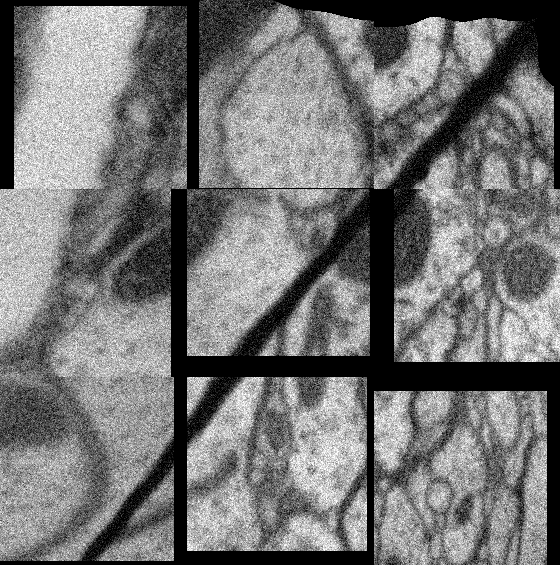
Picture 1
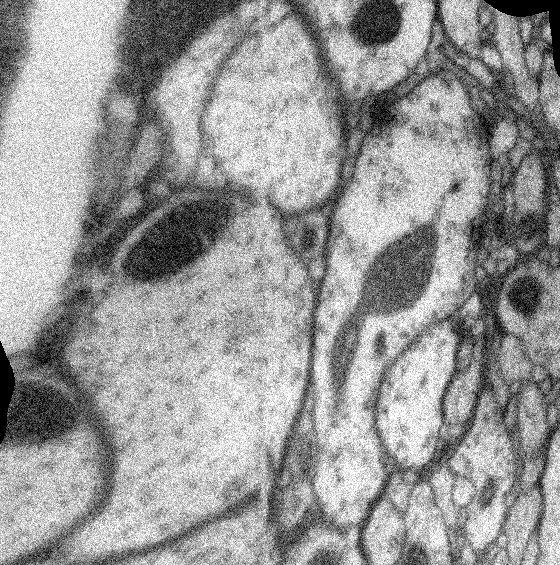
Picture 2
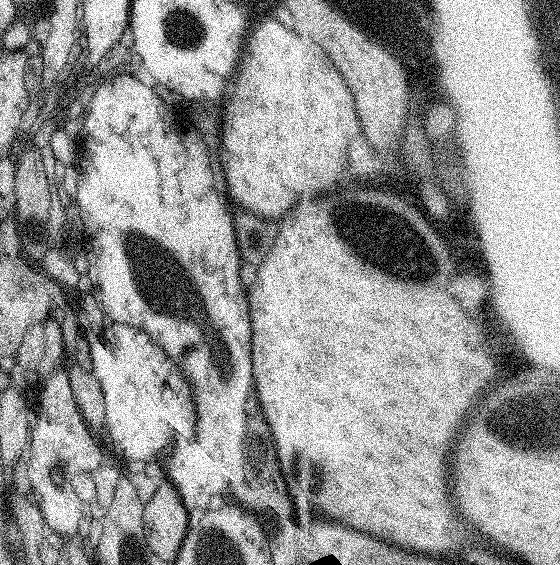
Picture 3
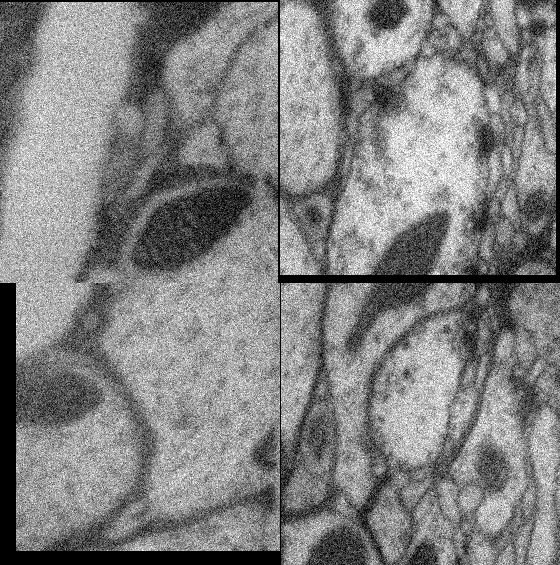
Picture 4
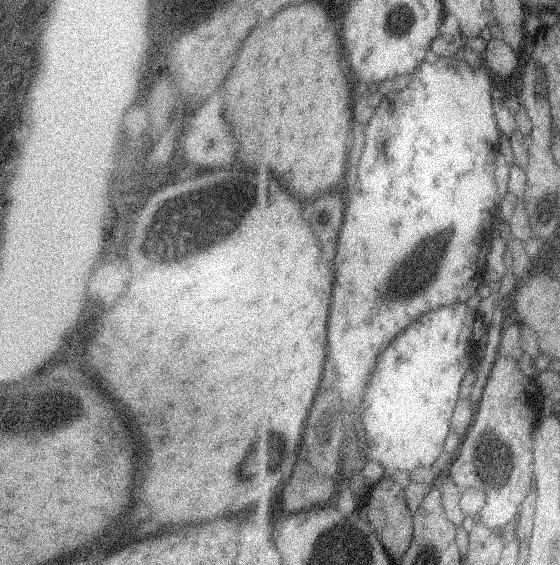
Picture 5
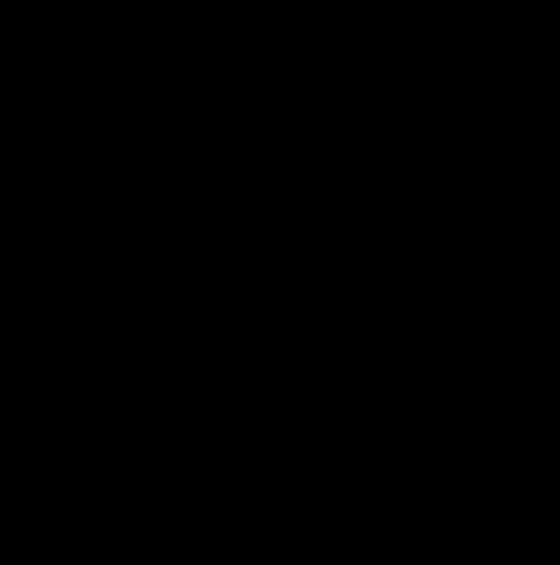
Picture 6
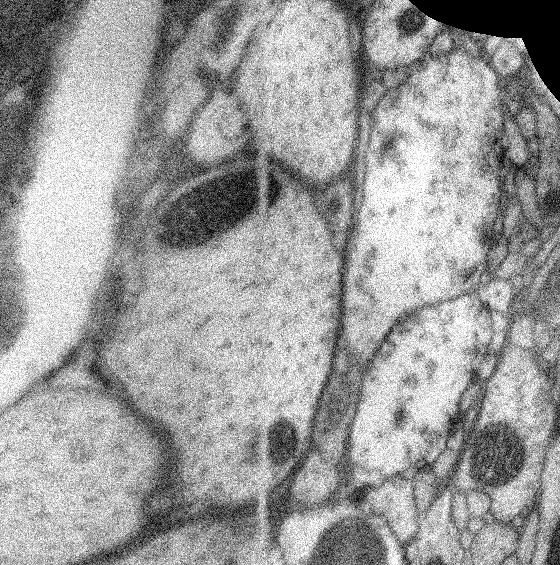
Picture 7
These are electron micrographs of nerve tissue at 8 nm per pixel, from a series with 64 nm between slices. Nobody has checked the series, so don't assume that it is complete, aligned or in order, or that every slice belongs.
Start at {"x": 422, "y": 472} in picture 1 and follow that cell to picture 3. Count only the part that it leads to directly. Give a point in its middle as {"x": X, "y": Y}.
{"x": 103, "y": 479}

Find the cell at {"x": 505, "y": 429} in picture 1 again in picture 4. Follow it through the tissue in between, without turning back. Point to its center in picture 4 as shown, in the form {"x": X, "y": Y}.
{"x": 546, "y": 433}

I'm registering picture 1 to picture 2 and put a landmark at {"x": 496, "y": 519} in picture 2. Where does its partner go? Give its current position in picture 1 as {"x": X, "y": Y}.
{"x": 479, "y": 529}

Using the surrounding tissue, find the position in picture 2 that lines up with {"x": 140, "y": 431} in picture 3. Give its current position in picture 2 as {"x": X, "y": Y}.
{"x": 410, "y": 439}

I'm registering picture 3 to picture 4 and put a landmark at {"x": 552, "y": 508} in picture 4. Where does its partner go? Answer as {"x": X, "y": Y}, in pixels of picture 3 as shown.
{"x": 0, "y": 500}

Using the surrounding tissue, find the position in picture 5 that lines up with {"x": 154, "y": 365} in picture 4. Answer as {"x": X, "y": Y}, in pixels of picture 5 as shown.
{"x": 138, "y": 380}

